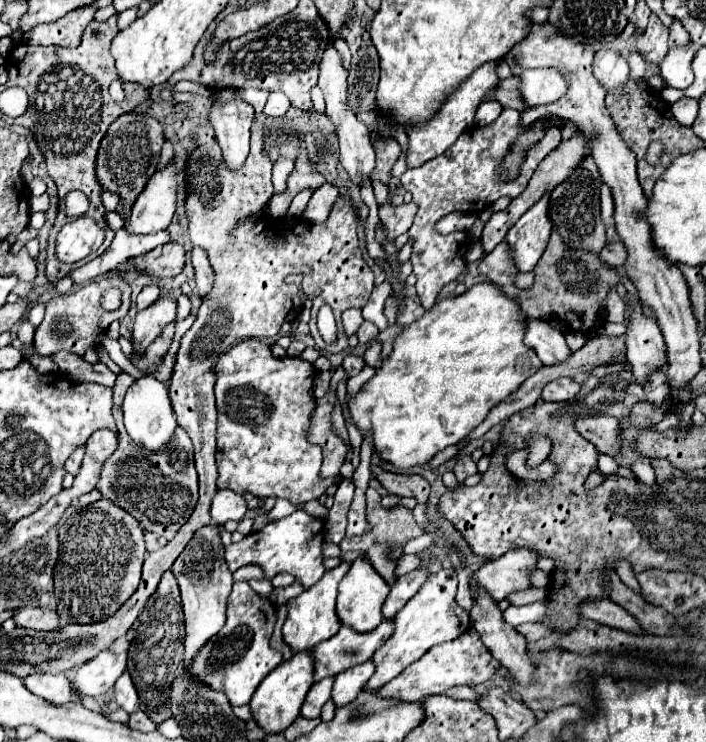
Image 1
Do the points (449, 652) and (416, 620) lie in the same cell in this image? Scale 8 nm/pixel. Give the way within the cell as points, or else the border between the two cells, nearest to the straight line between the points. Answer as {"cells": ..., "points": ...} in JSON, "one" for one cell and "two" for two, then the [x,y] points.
{"cells":"two","points":[[396,677],[409,667],[411,663],[417,662],[417,659],[423,657],[431,647],[457,639],[459,635],[468,631],[470,626],[472,626]]}

